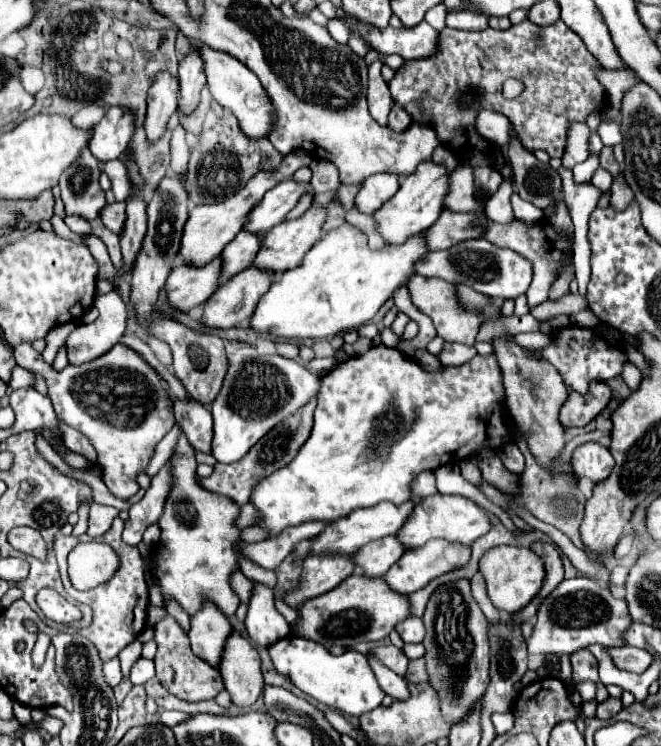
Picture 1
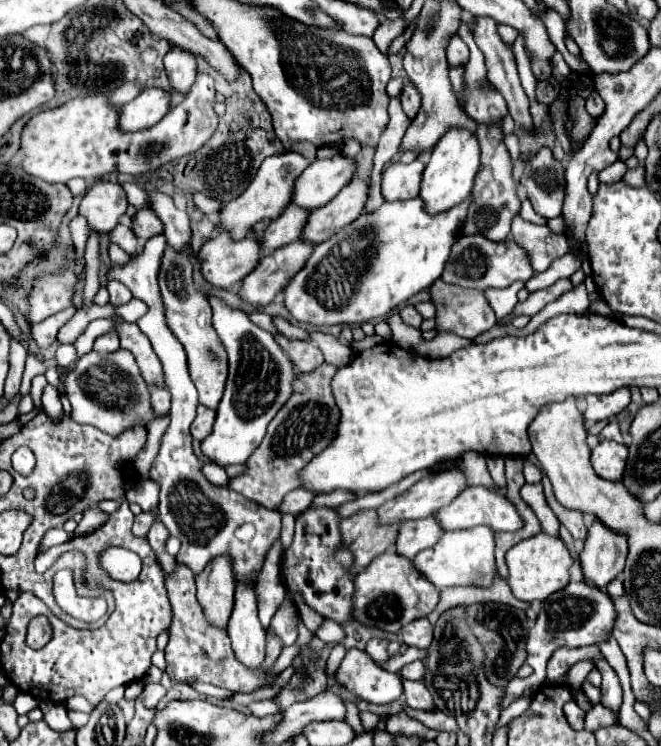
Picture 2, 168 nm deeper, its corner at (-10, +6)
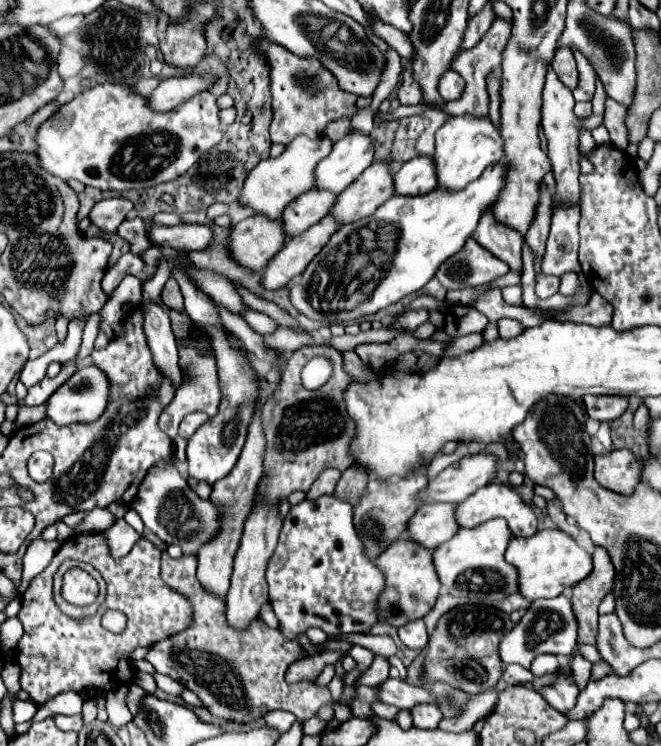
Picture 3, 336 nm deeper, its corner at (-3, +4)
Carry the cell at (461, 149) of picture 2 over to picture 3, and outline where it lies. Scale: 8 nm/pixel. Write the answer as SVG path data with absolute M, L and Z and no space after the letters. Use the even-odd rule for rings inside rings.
M450 117L438 131L436 131L436 171L438 171L438 187L444 189L462 189L470 181L478 179L482 171L498 163L504 157L504 139L498 131L498 127L492 125L488 117L476 119L476 117Z

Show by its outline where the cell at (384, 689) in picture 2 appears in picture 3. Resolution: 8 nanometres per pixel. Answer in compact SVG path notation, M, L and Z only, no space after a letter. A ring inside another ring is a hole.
M386 679L380 685L380 699L382 703L396 705L398 709L412 709L416 703L436 703L434 695L426 687L408 685L400 679Z

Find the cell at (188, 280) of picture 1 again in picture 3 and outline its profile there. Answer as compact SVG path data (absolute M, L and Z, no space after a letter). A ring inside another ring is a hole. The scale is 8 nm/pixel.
M252 215L234 225L230 249L240 265L262 273L268 261L276 255L276 251L280 251L284 241L286 235L280 219Z

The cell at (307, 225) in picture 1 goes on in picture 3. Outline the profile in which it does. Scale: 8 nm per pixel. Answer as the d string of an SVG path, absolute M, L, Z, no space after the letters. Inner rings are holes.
M390 159L374 161L368 171L364 171L338 195L330 215L342 223L360 221L366 215L372 215L372 211L376 211L386 199L394 195L392 167L394 163Z

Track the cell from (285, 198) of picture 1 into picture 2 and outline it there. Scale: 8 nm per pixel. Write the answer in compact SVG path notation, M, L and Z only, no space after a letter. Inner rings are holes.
M343 153L323 161L317 159L297 177L291 203L307 211L323 207L341 191L341 187L351 181L351 175L353 161L347 159Z

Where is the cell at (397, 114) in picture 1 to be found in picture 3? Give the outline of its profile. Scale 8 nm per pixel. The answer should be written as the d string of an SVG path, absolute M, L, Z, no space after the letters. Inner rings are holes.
M406 67L402 73L402 87L398 91L398 99L402 105L418 105L422 101L420 85L414 81L410 67Z

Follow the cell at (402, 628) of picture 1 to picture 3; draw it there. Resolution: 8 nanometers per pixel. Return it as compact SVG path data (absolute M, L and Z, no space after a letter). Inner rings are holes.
M422 619L406 623L404 627L398 629L398 635L400 635L400 641L410 649L424 649L424 645L428 643L426 625Z

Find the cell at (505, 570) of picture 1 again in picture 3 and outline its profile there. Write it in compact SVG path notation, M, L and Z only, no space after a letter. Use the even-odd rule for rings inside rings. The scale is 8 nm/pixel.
M544 529L534 537L514 537L506 549L506 561L518 569L520 593L528 599L552 599L566 587L574 587L592 571L592 555L582 549L568 533L560 529Z

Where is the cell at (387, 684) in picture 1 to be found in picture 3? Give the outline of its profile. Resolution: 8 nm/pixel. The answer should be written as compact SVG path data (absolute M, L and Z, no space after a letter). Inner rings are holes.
M416 705L412 711L414 727L420 729L438 729L438 723L442 721L442 713L436 705Z

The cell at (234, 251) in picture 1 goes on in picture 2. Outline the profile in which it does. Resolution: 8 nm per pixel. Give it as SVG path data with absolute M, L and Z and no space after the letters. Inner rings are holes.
M289 205L263 233L261 237L261 245L263 245L263 251L265 255L267 253L273 253L275 249L291 243L291 241L297 241L301 231L303 231L303 225L307 221L307 211L297 207L297 205Z

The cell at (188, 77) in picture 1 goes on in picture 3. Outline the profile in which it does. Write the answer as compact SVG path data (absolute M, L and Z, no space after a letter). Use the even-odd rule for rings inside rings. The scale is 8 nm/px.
M106 81L62 105L40 125L36 155L48 173L64 181L78 179L102 191L150 189L178 179L202 153L220 143L222 123L218 111L216 97L204 91L178 109L158 113L152 111L146 97L132 91L130 85Z

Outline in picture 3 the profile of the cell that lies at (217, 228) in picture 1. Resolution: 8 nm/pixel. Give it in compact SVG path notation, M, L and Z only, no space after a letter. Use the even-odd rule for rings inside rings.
M304 135L296 137L280 157L264 159L248 173L240 203L244 207L250 207L254 213L278 219L288 203L292 203L298 195L310 191L312 187L316 187L316 177L314 177L316 163L320 163L320 159L324 159L330 151L332 151L332 141L328 137L320 139L308 139Z

